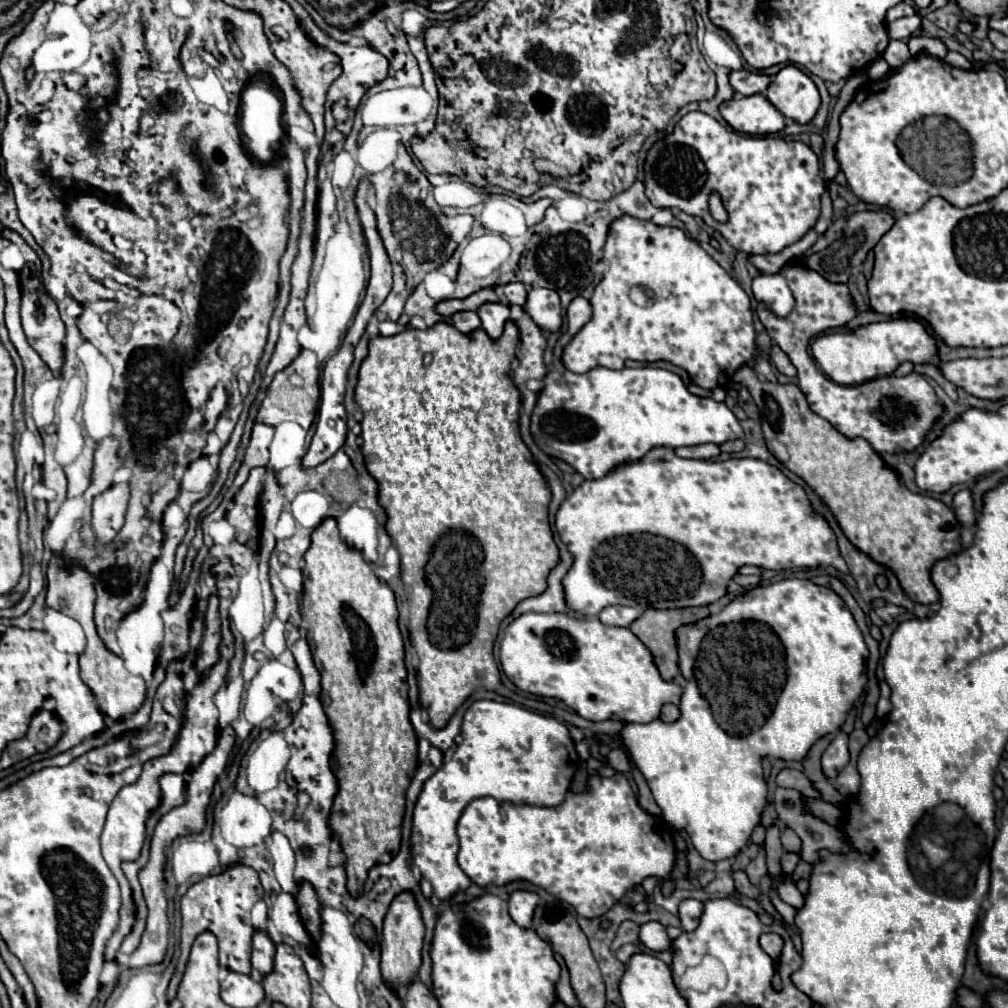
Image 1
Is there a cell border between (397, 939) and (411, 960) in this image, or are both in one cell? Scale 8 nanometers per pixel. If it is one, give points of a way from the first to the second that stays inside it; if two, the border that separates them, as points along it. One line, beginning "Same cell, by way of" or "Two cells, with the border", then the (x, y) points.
Same cell, by way of (408, 962)

